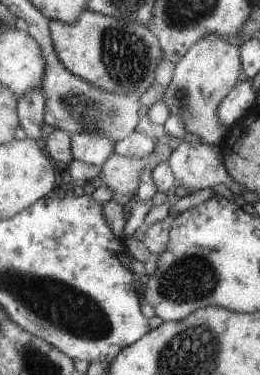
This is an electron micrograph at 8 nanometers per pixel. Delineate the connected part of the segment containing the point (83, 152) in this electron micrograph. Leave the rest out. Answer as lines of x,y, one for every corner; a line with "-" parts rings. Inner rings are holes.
74,132
71,135
71,154
90,165
101,166
113,153
115,141
100,132

